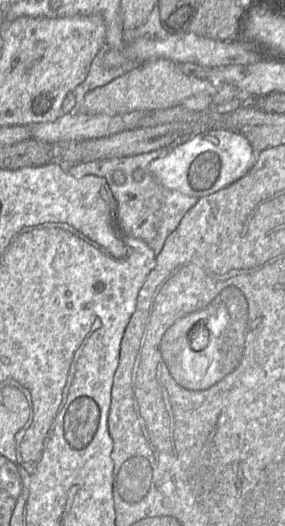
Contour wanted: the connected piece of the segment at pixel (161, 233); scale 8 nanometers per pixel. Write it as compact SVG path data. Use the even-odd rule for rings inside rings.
M184 135L174 140L168 146L149 153L89 163L78 163L66 168L66 170L68 174L77 178L92 175L105 179L117 201L116 223L118 227L124 235L144 241L158 255L167 237L177 229L183 216L197 203L199 198L164 187L150 172L149 164L153 160L165 156L173 148L185 143L193 136ZM116 170L123 173L125 177L123 184L116 184L112 181L112 174Z

